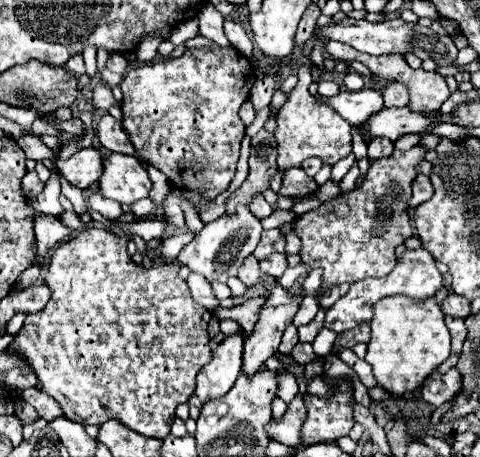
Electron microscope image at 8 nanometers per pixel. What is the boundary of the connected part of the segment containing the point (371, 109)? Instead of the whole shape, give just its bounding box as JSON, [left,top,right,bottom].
[316,88,384,126]

